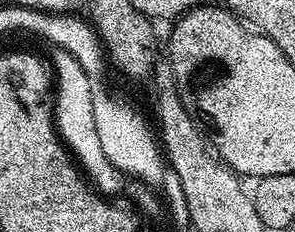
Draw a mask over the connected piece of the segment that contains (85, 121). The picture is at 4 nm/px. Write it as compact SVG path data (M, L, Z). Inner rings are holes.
M57 49L52 53L51 67L55 72L55 122L58 132L72 158L87 176L88 182L100 194L117 197L113 195L122 191L125 183L127 184L127 176L115 165L111 165L111 161L107 161L107 153L103 153L103 145L99 145L99 133L95 133L93 90L89 84L89 75L71 52Z

